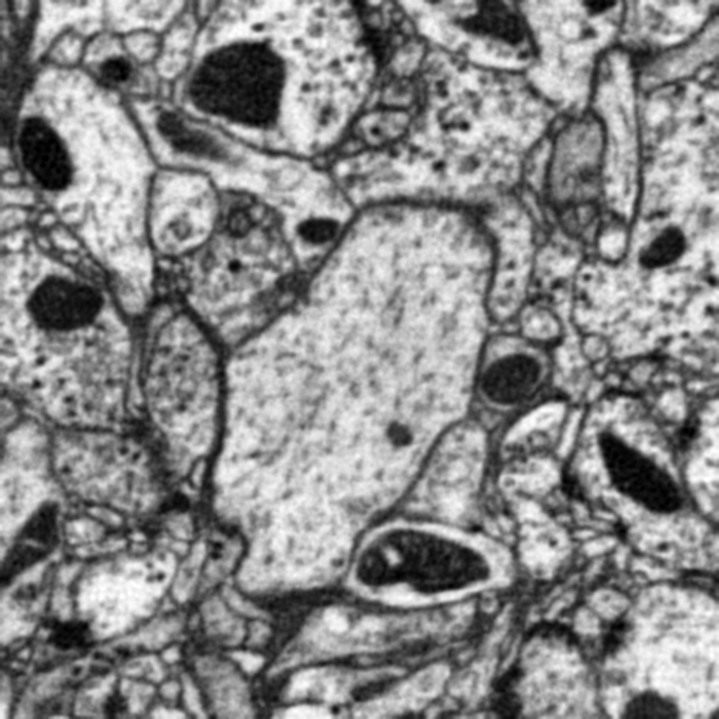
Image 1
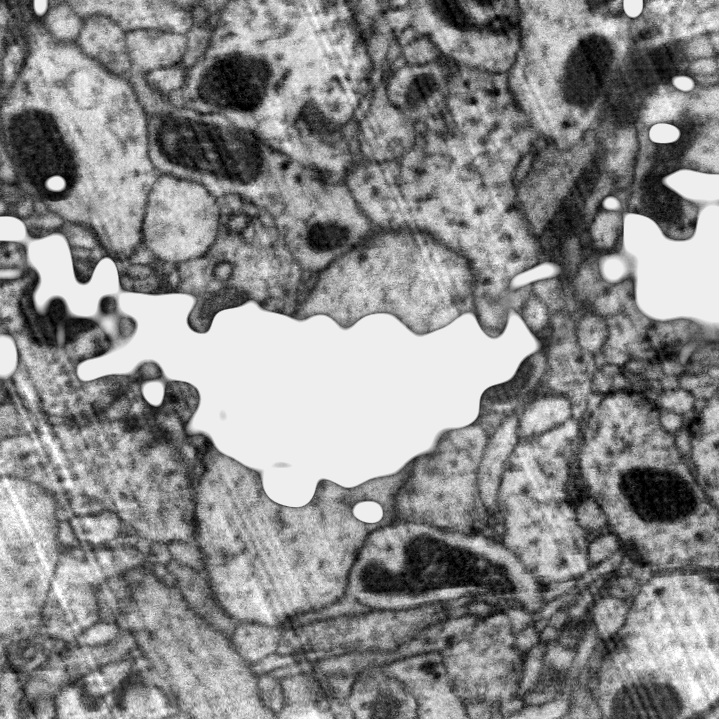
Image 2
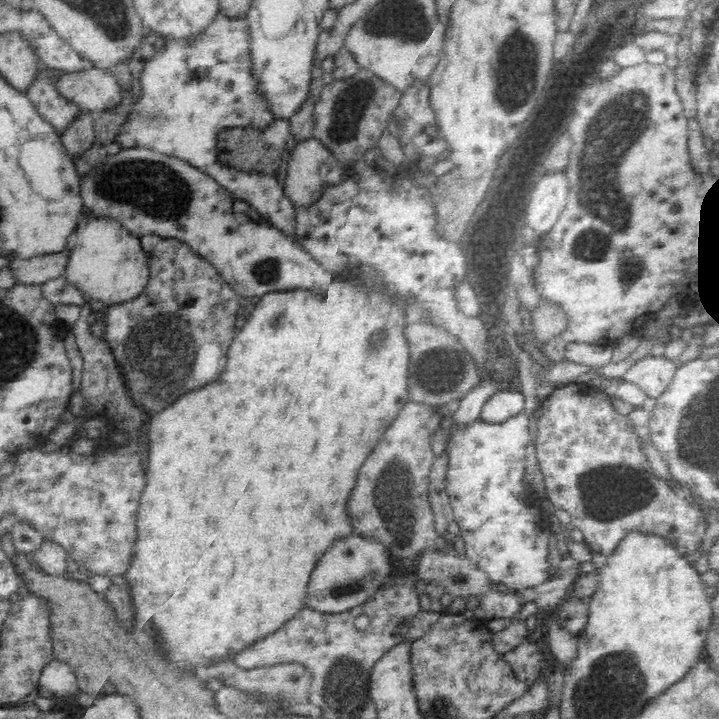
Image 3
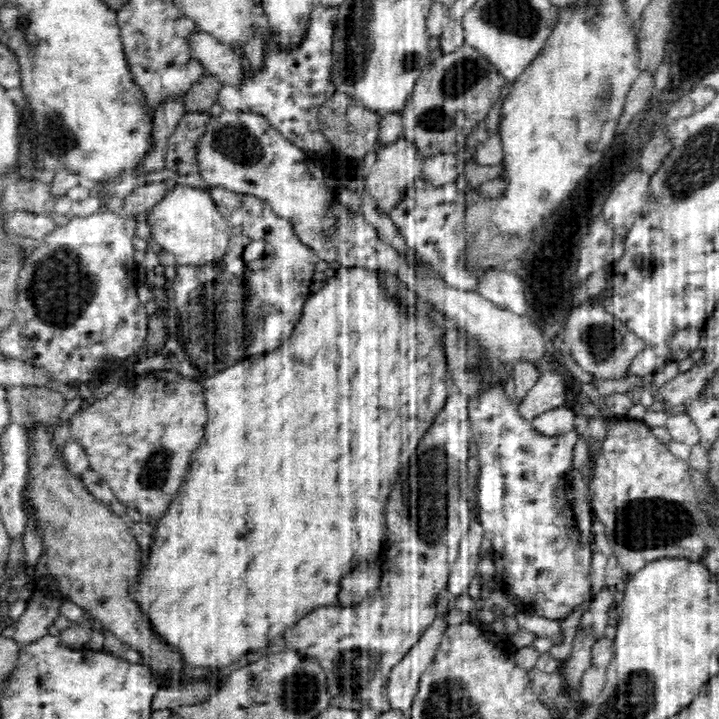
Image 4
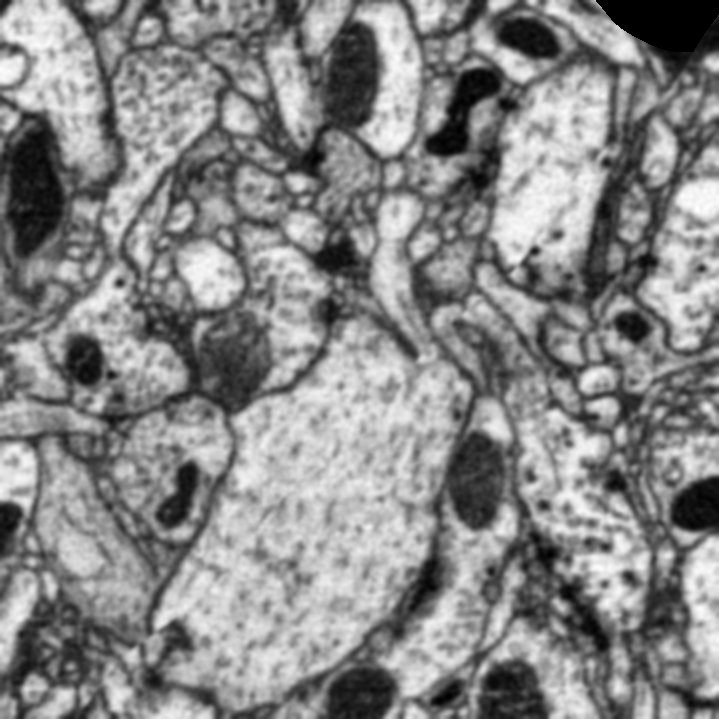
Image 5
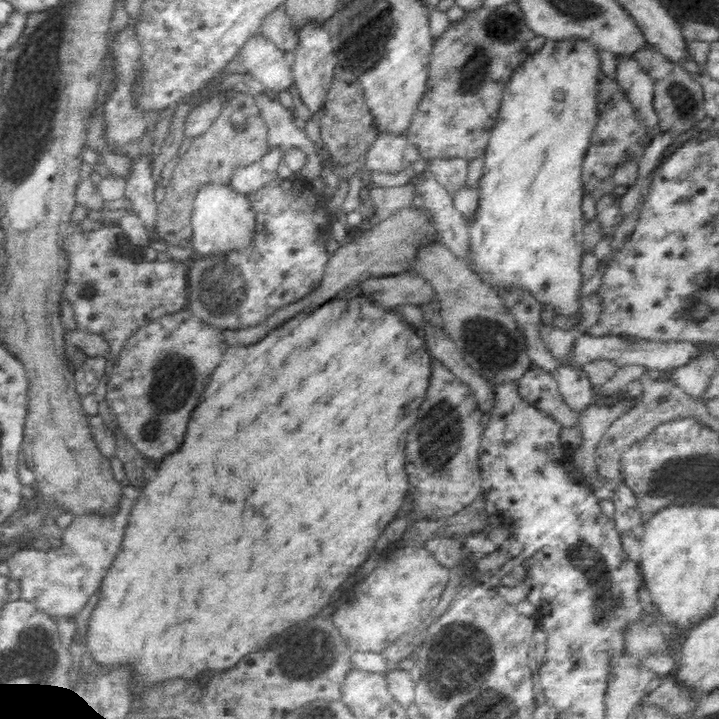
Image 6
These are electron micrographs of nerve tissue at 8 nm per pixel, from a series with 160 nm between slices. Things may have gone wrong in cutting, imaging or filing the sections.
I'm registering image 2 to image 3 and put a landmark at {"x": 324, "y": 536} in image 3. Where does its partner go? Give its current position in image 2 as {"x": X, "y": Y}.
{"x": 370, "y": 530}

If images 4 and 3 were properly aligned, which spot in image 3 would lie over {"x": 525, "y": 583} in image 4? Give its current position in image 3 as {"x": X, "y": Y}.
{"x": 500, "y": 568}

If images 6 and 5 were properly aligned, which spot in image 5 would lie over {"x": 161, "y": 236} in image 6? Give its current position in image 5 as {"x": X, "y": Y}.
{"x": 165, "y": 312}

